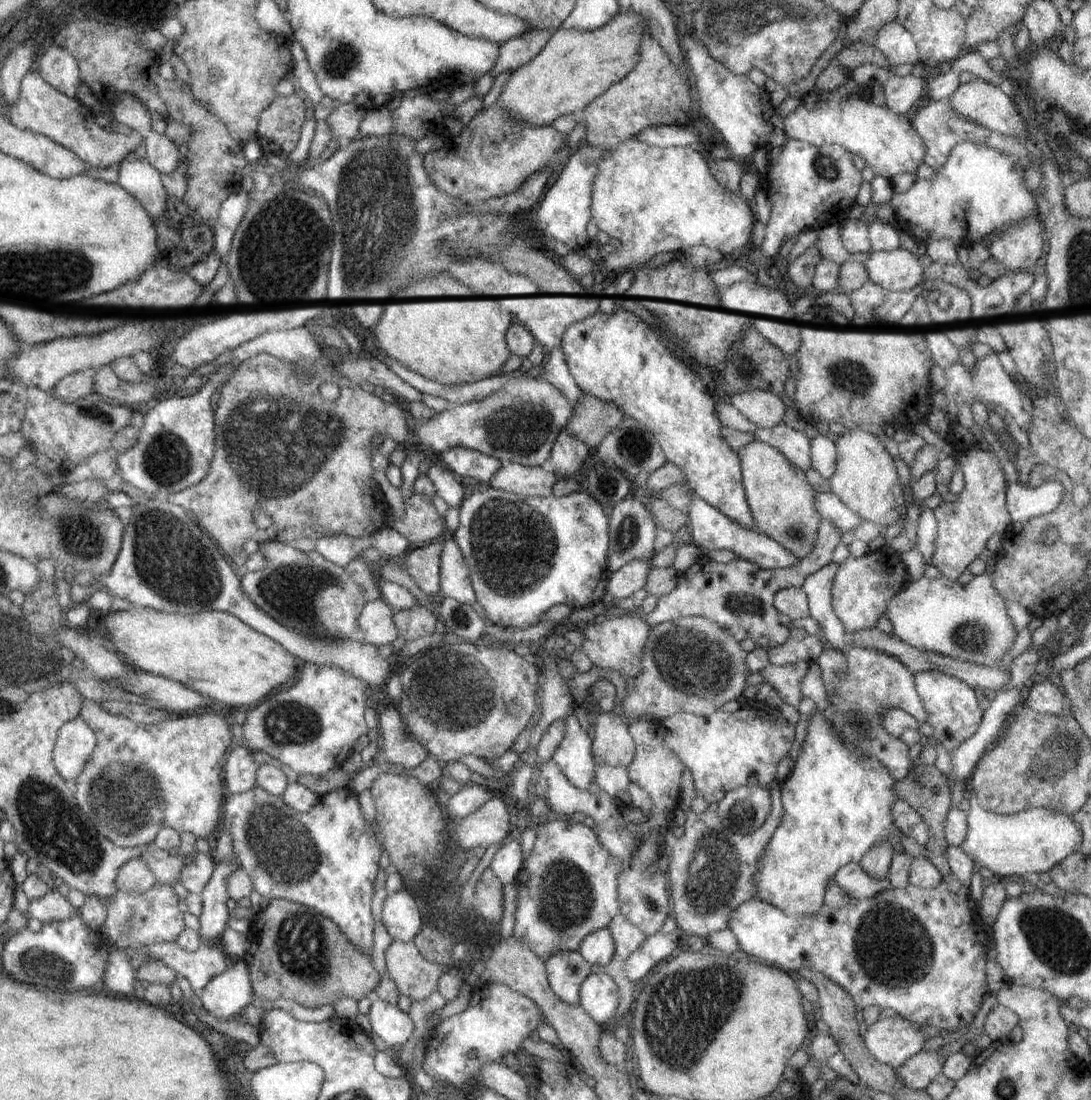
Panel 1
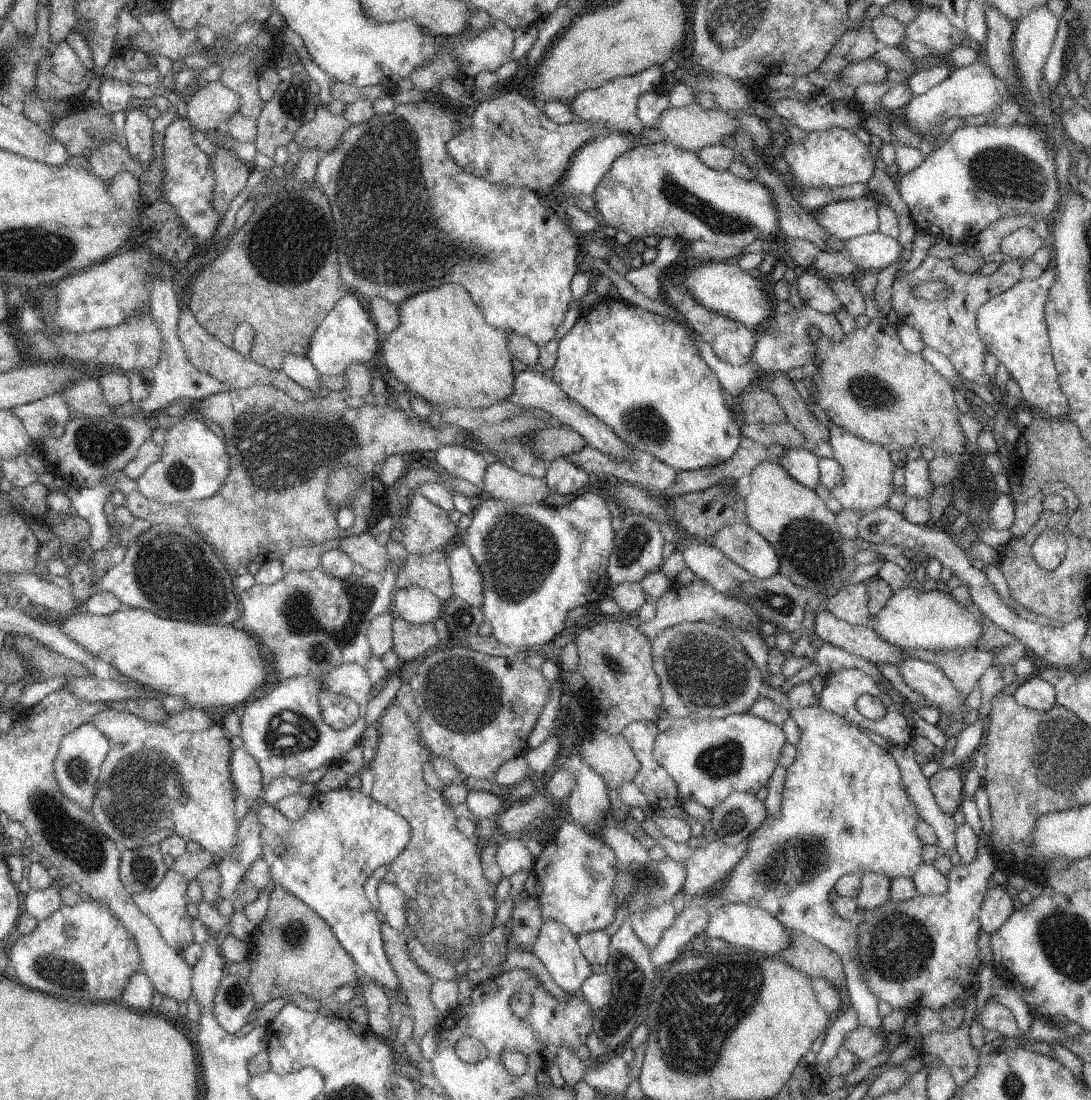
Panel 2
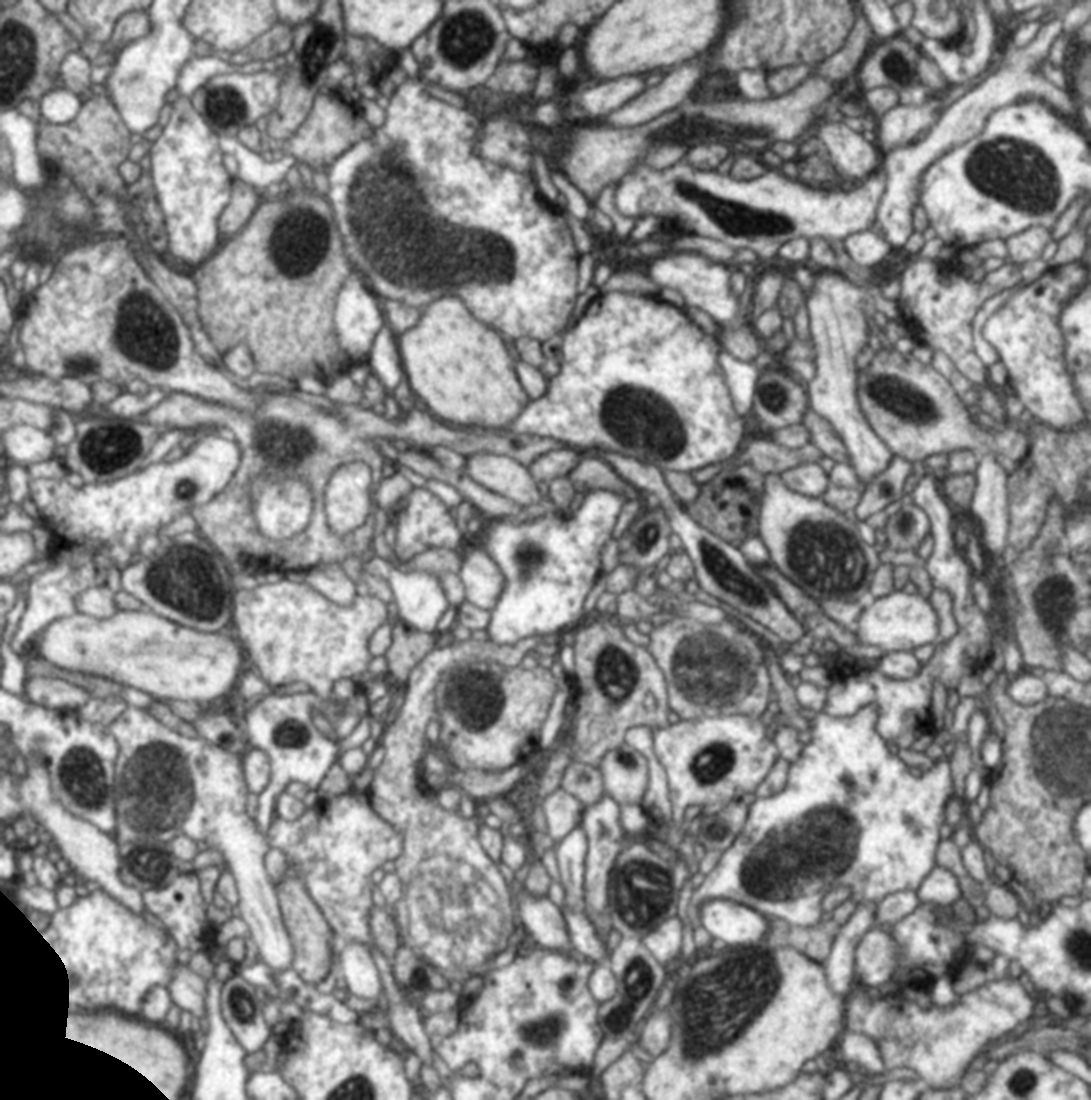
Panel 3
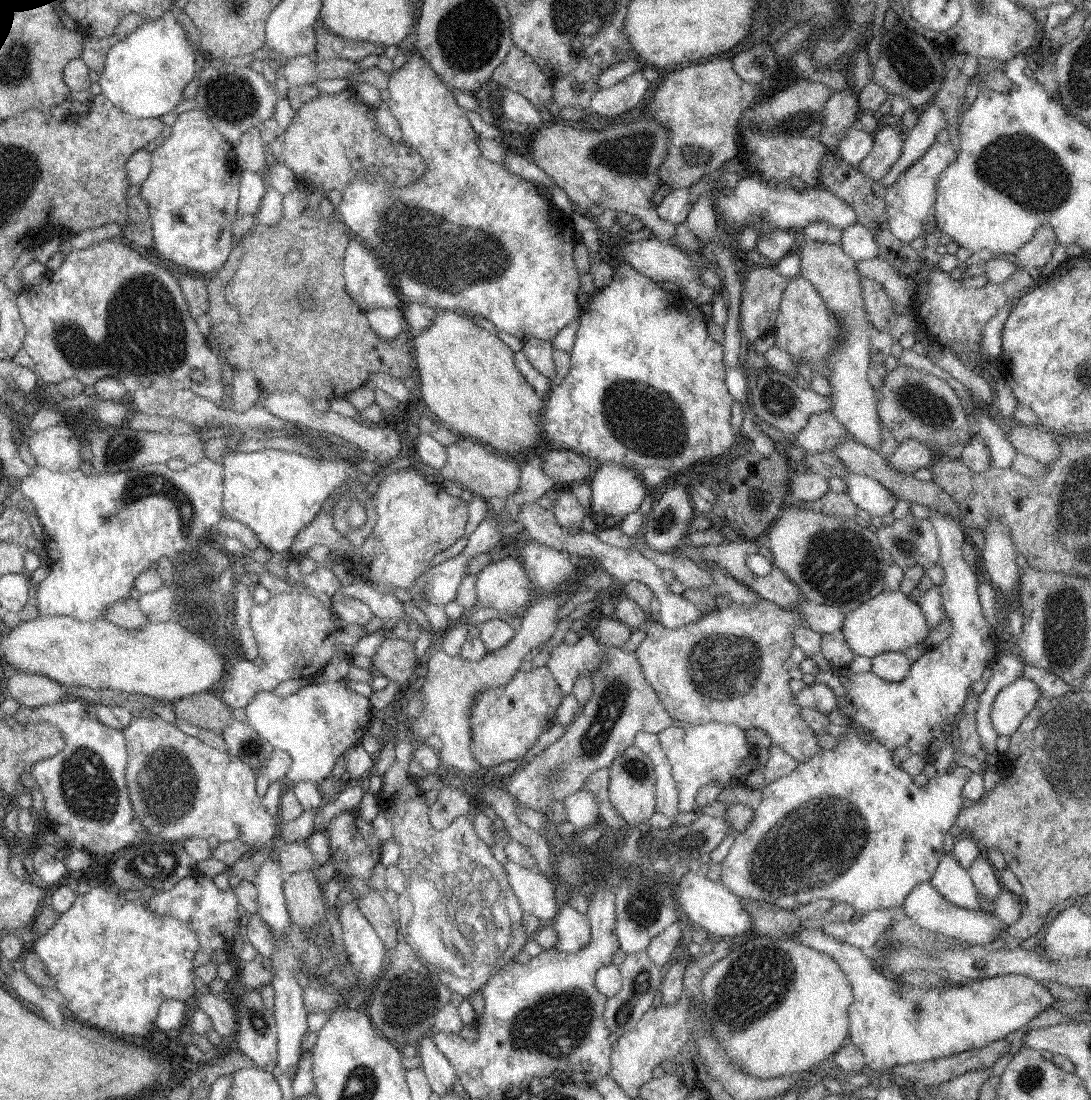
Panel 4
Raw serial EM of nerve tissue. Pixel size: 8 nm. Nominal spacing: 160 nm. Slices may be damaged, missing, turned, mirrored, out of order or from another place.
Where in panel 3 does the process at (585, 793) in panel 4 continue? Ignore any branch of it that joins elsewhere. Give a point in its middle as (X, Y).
(563, 811)

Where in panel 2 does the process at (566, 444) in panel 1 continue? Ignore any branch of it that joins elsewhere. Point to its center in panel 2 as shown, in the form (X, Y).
(563, 477)

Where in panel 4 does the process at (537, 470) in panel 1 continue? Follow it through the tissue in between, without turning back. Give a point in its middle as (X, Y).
(475, 468)

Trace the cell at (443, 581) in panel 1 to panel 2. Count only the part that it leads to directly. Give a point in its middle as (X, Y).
(468, 582)

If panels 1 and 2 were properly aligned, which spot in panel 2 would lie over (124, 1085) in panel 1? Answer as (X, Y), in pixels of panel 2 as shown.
(124, 1086)

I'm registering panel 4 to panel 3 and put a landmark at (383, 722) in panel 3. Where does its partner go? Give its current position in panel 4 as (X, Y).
(383, 722)

